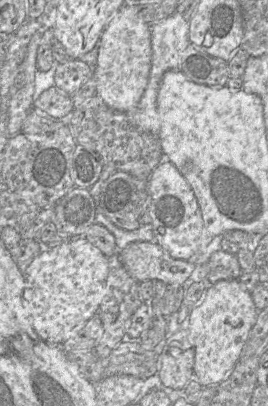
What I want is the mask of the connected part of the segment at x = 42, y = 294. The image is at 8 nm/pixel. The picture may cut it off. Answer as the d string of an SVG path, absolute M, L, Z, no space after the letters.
M84 236L72 237L50 250L41 250L24 274L22 305L26 317L45 343L61 344L98 314L108 276L108 257Z

